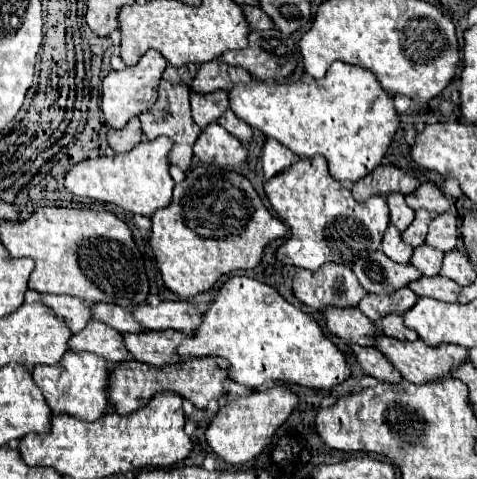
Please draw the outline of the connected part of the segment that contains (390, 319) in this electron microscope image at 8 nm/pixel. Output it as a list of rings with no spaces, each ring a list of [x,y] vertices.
[[[386,315],[382,321],[380,321],[384,333],[392,339],[398,339],[398,341],[414,341],[418,339],[418,333],[408,329],[402,321],[402,315]]]

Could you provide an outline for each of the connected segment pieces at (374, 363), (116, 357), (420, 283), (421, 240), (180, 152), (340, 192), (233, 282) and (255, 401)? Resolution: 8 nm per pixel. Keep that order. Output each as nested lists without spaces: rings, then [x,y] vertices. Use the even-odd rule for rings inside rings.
[[[352,345],[352,351],[354,351],[354,357],[366,375],[372,375],[378,381],[386,381],[386,383],[400,383],[402,381],[402,375],[398,373],[398,369],[394,369],[394,365],[378,349]]]
[[[96,319],[90,321],[90,325],[82,333],[72,335],[70,349],[96,353],[110,363],[122,363],[130,359],[130,351],[124,345],[122,333]]]
[[[436,275],[436,277],[422,277],[418,281],[412,281],[408,285],[418,297],[432,297],[438,301],[446,301],[446,303],[456,303],[458,301],[458,293],[460,293],[460,285],[454,283],[448,277]]]
[[[416,211],[416,219],[414,223],[402,233],[402,239],[412,245],[412,247],[420,247],[426,243],[426,233],[428,233],[428,225],[432,221],[432,213],[430,211]]]
[[[160,81],[160,97],[154,103],[154,109],[150,109],[150,113],[142,113],[142,117],[140,117],[144,135],[150,141],[160,137],[160,135],[166,135],[166,137],[170,137],[174,141],[174,147],[170,151],[170,163],[178,165],[182,171],[188,171],[190,161],[192,161],[192,145],[196,143],[196,139],[202,133],[202,129],[194,123],[194,119],[190,115],[188,97],[190,97],[190,89],[184,83],[172,85],[168,81]]]
[[[322,155],[296,161],[290,169],[268,179],[264,191],[278,219],[290,231],[290,237],[276,253],[278,261],[286,265],[302,269],[318,269],[328,261],[354,265],[380,247],[382,235],[390,223],[386,199],[374,195],[358,203],[350,189],[330,175],[328,161]]]
[[[230,277],[222,285],[222,289],[216,295],[216,301],[210,303],[210,309],[204,315],[204,321],[202,321],[200,329],[194,333],[194,337],[188,337],[188,341],[182,341],[182,345],[178,347],[178,355],[180,357],[186,357],[186,359],[190,359],[190,357],[224,357],[224,359],[230,361],[230,379],[236,381],[236,383],[242,383],[246,387],[252,387],[252,389],[260,389],[266,381],[282,381],[282,383],[298,383],[298,385],[310,387],[310,389],[322,389],[324,391],[324,389],[332,389],[332,387],[340,385],[342,381],[346,381],[350,377],[350,365],[346,361],[346,355],[324,335],[324,331],[320,329],[320,325],[310,315],[306,315],[304,311],[300,311],[294,305],[290,305],[274,287],[264,285],[264,283],[260,283],[260,281],[252,279],[252,277]]]
[[[274,385],[266,391],[254,391],[248,397],[238,397],[222,407],[212,419],[210,427],[206,429],[206,441],[226,463],[246,463],[258,457],[270,445],[276,429],[292,415],[296,407],[298,397],[282,385]]]

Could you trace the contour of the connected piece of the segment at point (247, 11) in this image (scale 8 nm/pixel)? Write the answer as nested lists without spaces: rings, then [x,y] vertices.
[[[244,5],[242,9],[244,9],[244,15],[252,29],[274,29],[274,23],[270,23],[270,17],[260,7]]]

